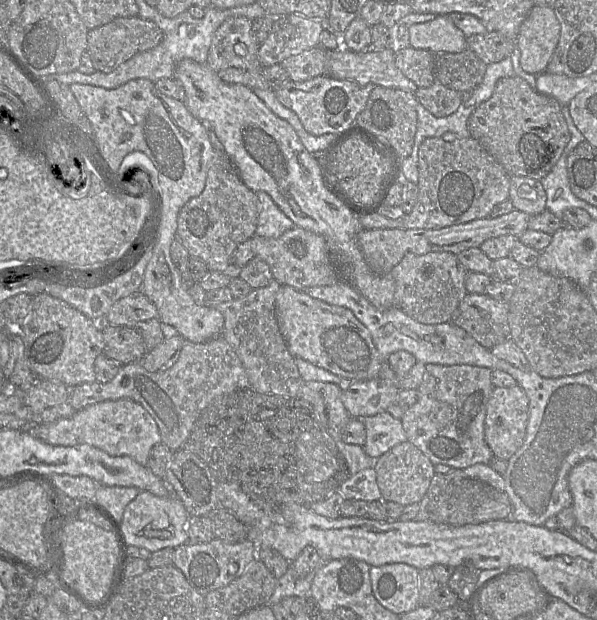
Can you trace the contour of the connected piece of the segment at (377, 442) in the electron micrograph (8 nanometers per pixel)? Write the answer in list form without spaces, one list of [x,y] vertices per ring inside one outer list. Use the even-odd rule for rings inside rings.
[[[388,412],[363,419],[366,440],[363,445],[365,453],[378,459],[393,447],[407,441],[401,420],[395,419]]]

